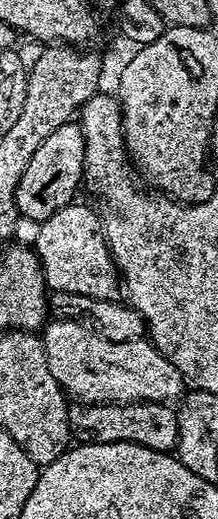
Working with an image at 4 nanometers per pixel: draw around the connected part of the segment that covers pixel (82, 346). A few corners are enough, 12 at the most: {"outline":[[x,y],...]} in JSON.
{"outline":[[55,318],[50,374],[81,404],[171,405],[181,372],[147,339]]}

